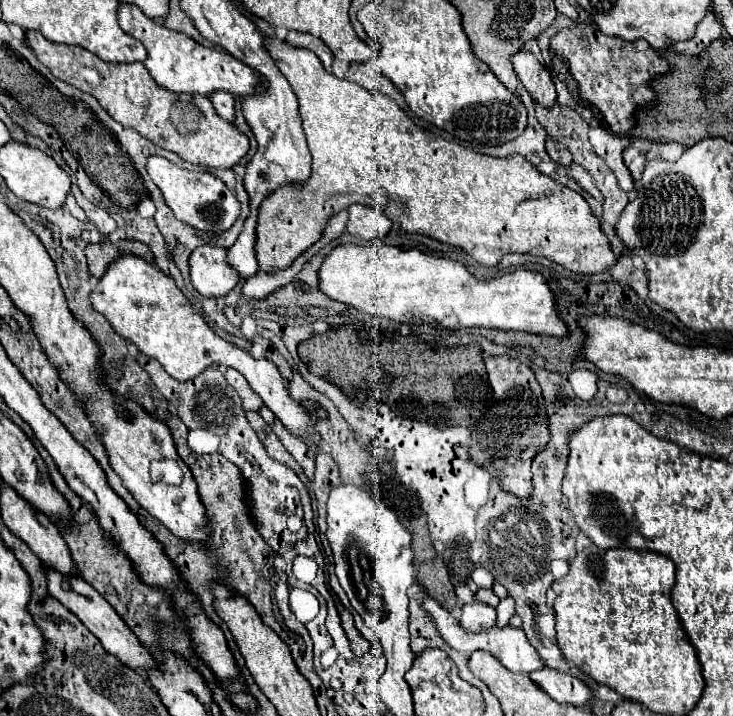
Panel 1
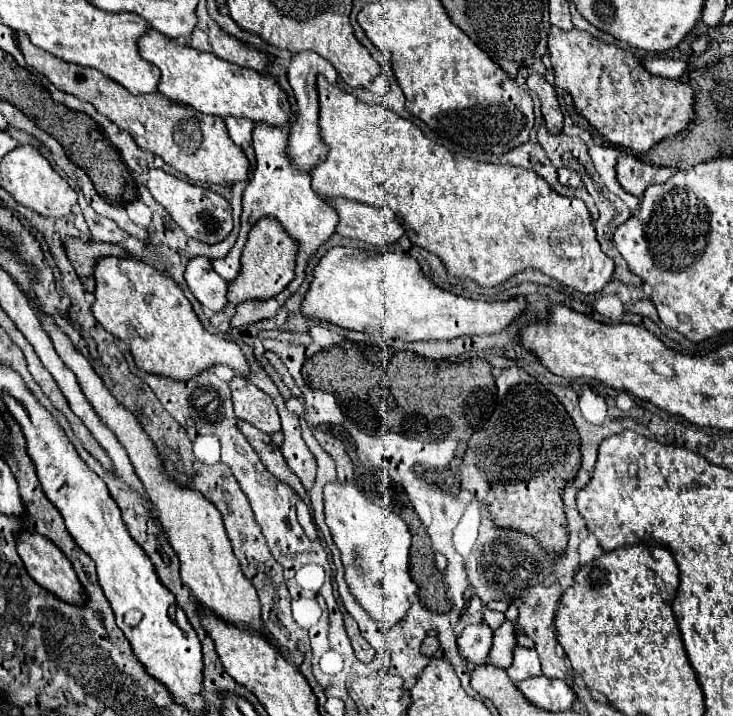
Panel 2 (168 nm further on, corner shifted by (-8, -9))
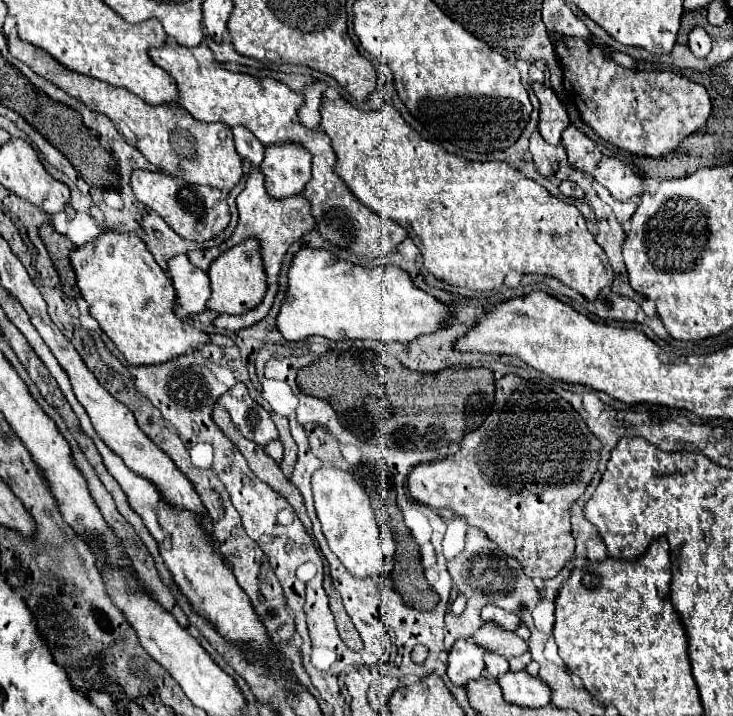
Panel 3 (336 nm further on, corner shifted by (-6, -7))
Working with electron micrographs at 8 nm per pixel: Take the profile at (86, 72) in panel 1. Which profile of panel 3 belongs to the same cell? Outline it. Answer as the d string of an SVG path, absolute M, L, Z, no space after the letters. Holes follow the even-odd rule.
M16 29L8 33L8 49L16 59L24 61L34 73L38 73L58 89L66 91L74 99L86 103L90 109L106 115L122 135L134 133L136 149L158 169L174 177L180 177L188 183L210 185L228 191L242 179L242 159L236 153L232 131L228 125L204 125L204 121L188 117L188 111L184 111L182 115L182 111L176 105L146 105L146 101L140 101L140 97L128 93L128 89L112 87L104 81L96 81L94 77L84 77L82 73L72 73L70 69L64 69L64 65L56 65L50 53L44 53L32 43L24 43L18 37Z

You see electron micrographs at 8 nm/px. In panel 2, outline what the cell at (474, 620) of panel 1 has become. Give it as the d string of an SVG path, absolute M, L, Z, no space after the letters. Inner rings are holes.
M486 623L468 625L458 637L458 651L460 657L466 659L468 669L484 665L490 647L492 647L492 629Z

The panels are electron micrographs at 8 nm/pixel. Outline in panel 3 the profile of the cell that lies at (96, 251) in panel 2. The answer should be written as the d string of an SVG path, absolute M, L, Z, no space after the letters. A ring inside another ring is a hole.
M42 225L40 227L40 237L46 243L46 247L50 251L50 257L54 259L54 265L56 265L56 269L60 273L60 279L62 279L64 293L68 297L78 299L80 289L76 287L76 273L74 273L72 263L70 263L70 253L72 253L72 249L78 249L78 245L74 245L68 237L60 235L52 225Z

